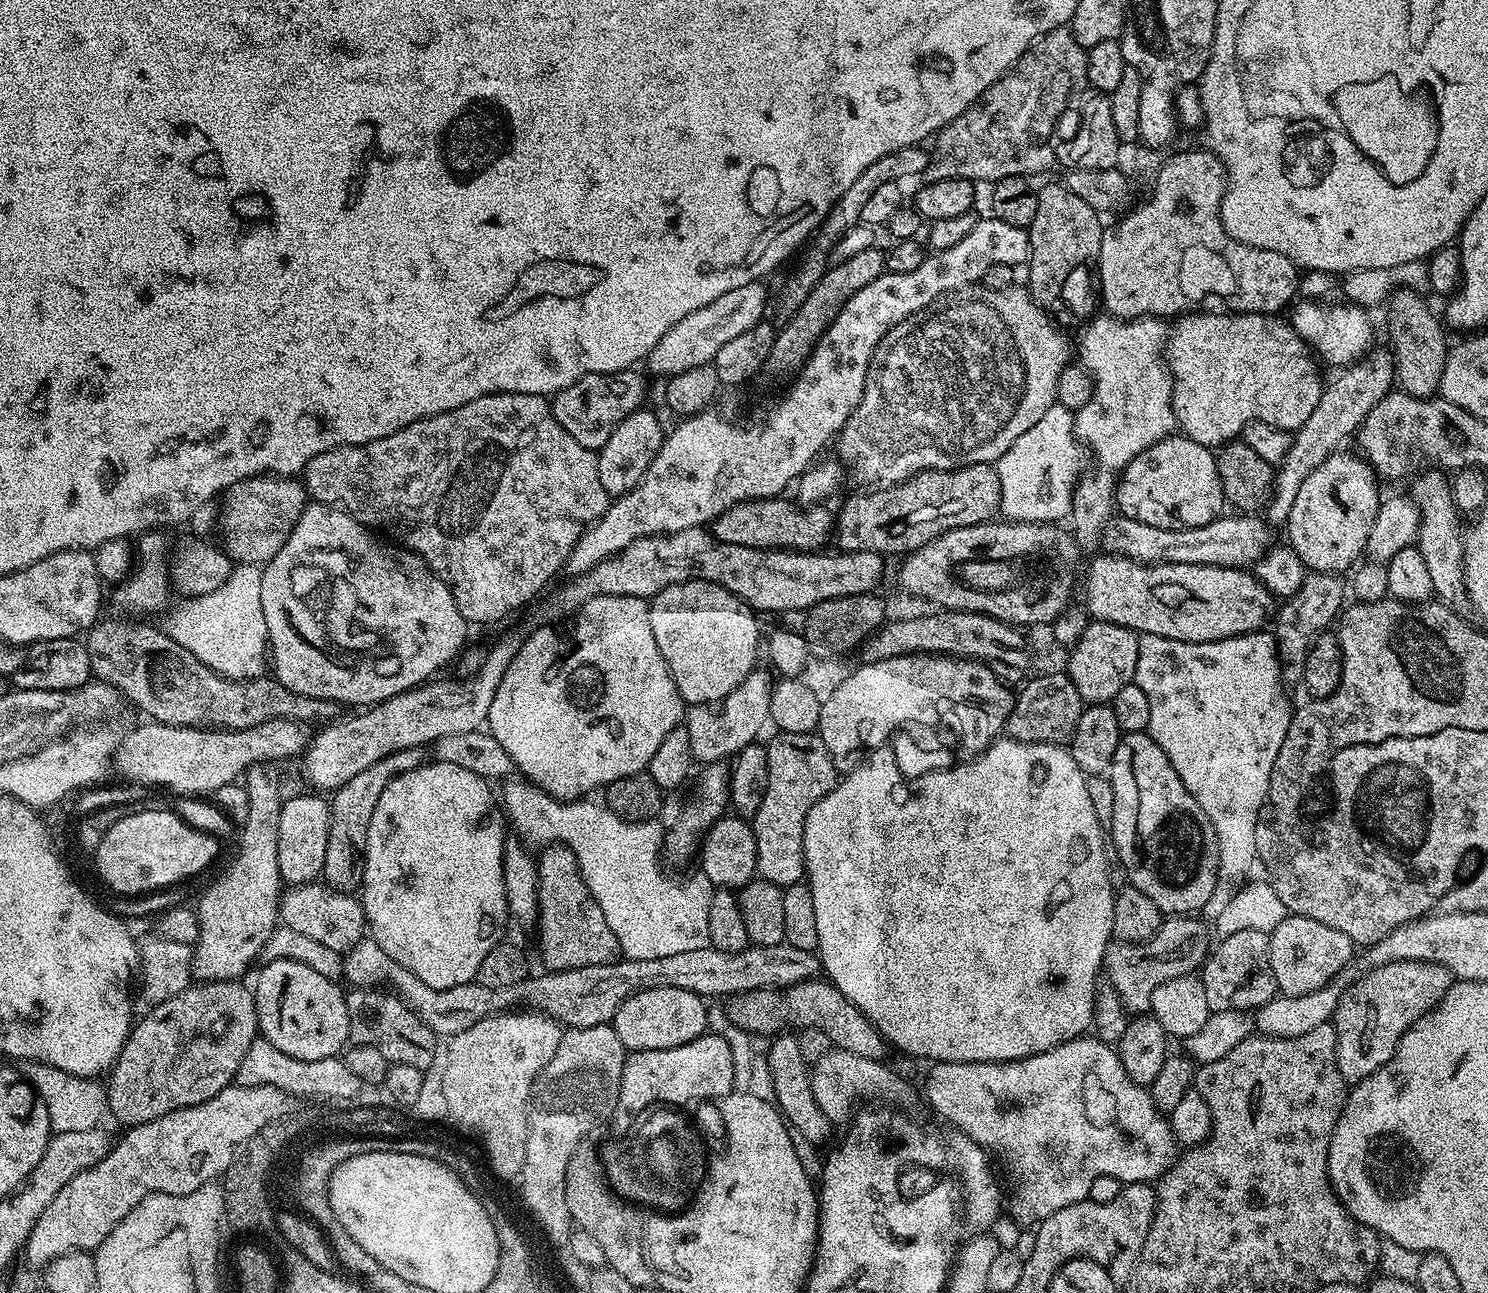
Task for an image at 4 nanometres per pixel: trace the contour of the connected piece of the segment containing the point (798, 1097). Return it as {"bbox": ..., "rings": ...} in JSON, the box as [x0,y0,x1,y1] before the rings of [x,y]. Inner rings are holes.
{"bbox":[766,1035,834,1144],"rings":[[[795,1035],[779,1036],[771,1041],[773,1044],[769,1052],[766,1052],[775,1090],[775,1103],[789,1127],[800,1134],[803,1143],[822,1144],[834,1126],[832,1121],[826,1118],[826,1114],[823,1114],[817,1099],[814,1098],[811,1067],[802,1054],[799,1039]]]}

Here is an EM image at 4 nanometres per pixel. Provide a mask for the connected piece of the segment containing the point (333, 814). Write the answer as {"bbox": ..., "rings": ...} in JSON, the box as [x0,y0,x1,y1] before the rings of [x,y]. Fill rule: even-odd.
{"bbox":[322,747,425,893],"rings":[[[423,747],[394,750],[386,758],[378,758],[374,766],[366,766],[366,770],[354,774],[350,782],[346,782],[341,788],[331,793],[328,805],[330,832],[326,838],[326,862],[322,873],[323,883],[329,888],[334,888],[338,892],[351,893],[361,887],[364,879],[364,847],[368,837],[368,823],[374,814],[374,806],[378,806],[378,798],[382,798],[382,790],[386,790],[391,780],[425,763],[424,752]]]}

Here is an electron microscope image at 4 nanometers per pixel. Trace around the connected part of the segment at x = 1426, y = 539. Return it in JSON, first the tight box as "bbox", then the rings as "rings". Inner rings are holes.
{"bbox":[1410,470,1464,602],"rings":[[[1424,470],[1412,482],[1410,499],[1420,512],[1420,527],[1414,541],[1415,547],[1420,549],[1426,567],[1430,570],[1436,596],[1444,602],[1453,602],[1452,600],[1459,596],[1461,599],[1464,592],[1464,543],[1462,528],[1456,525],[1458,513],[1449,477],[1440,470]]]}

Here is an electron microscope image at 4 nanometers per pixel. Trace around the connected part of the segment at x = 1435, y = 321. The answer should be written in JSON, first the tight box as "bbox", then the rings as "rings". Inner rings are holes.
{"bbox":[1388,288,1450,398],"rings":[[[1398,288],[1388,297],[1388,336],[1392,339],[1390,349],[1395,360],[1395,379],[1399,387],[1411,396],[1432,398],[1440,391],[1440,379],[1450,344],[1444,341],[1445,325],[1441,317],[1432,313],[1431,306],[1420,295],[1414,288]]]}

